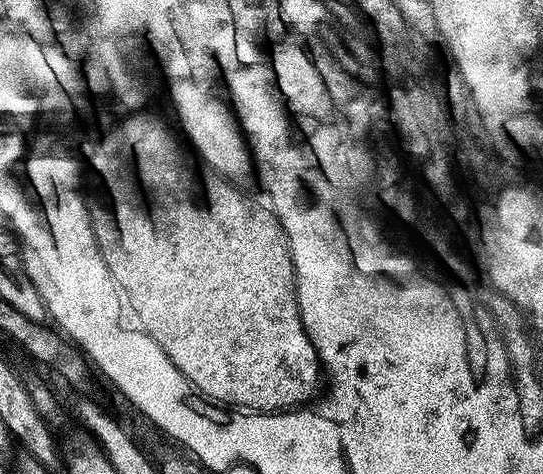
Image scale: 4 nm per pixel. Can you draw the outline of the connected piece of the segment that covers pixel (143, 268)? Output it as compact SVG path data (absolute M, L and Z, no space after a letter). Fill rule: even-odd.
M145 99L143 103L143 115L125 121L121 127L111 126L110 135L97 149L95 161L87 173L87 211L93 213L93 229L95 235L99 235L97 243L115 275L115 281L119 279L125 291L129 291L131 303L137 309L141 323L147 331L151 331L155 339L159 339L159 343L165 347L163 351L175 359L175 367L179 369L179 373L183 373L183 377L193 386L194 391L229 409L242 408L252 413L291 411L295 407L308 404L318 394L317 386L320 383L322 386L323 383L323 368L315 345L311 345L303 329L297 286L293 276L293 254L289 248L289 236L285 234L285 225L279 222L276 212L266 206L260 198L252 199L249 195L252 194L246 193L205 164L182 138L181 129L173 127L169 111L153 109L149 99ZM120 219L121 227L106 229L108 223L117 223Z

